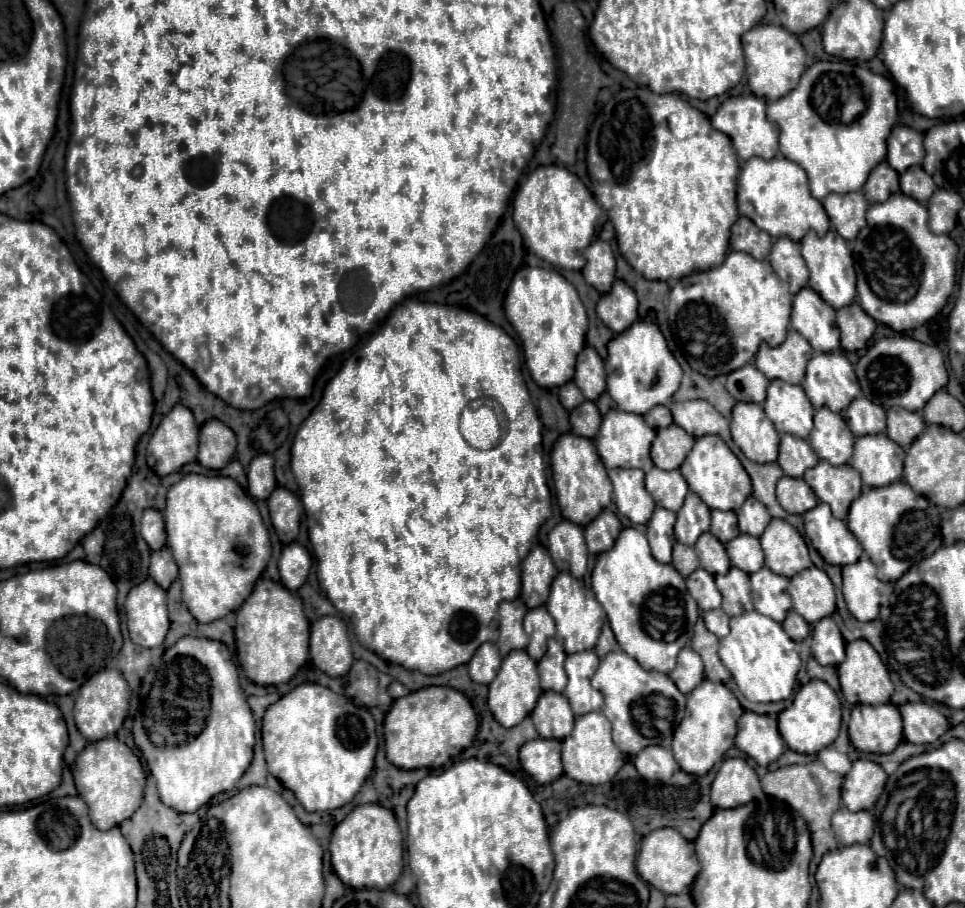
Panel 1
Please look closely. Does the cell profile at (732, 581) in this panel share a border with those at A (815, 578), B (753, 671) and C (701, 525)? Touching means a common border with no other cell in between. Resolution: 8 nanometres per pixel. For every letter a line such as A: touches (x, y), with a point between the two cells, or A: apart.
A: apart
B: touches (740, 613)
C: apart

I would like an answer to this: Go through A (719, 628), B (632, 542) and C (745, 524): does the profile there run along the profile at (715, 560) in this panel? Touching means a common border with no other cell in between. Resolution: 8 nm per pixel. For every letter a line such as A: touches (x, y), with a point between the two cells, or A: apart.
A: apart
B: apart
C: apart

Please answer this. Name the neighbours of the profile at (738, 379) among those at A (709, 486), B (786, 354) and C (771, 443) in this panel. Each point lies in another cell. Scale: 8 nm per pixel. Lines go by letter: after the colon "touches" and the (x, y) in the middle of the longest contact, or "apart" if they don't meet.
A: apart
B: touches (760, 371)
C: touches (750, 402)

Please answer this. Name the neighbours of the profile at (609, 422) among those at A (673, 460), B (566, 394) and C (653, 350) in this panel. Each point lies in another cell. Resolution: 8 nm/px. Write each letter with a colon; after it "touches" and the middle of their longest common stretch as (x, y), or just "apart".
A: touches (650, 448)
B: apart
C: touches (628, 411)

